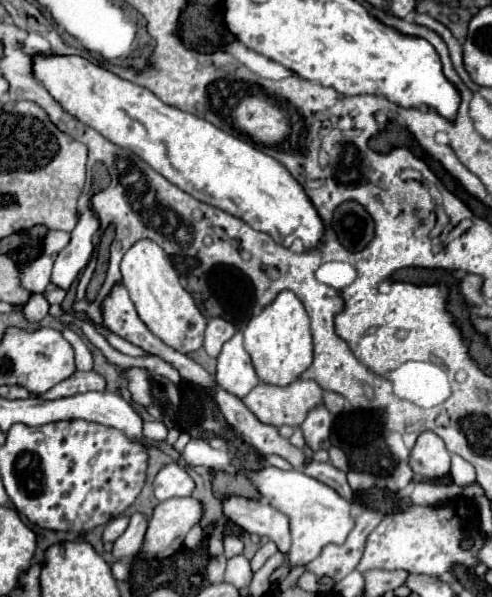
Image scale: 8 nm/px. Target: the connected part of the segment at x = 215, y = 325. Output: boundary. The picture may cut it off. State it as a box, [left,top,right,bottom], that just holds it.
[205,317,237,357]

